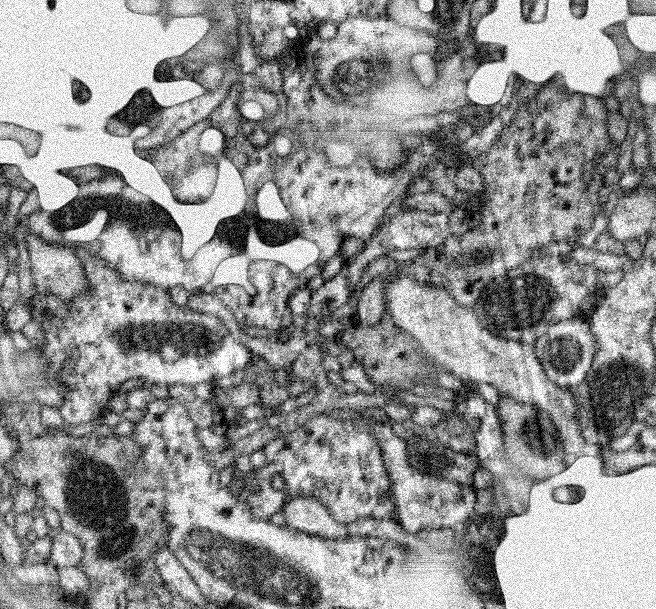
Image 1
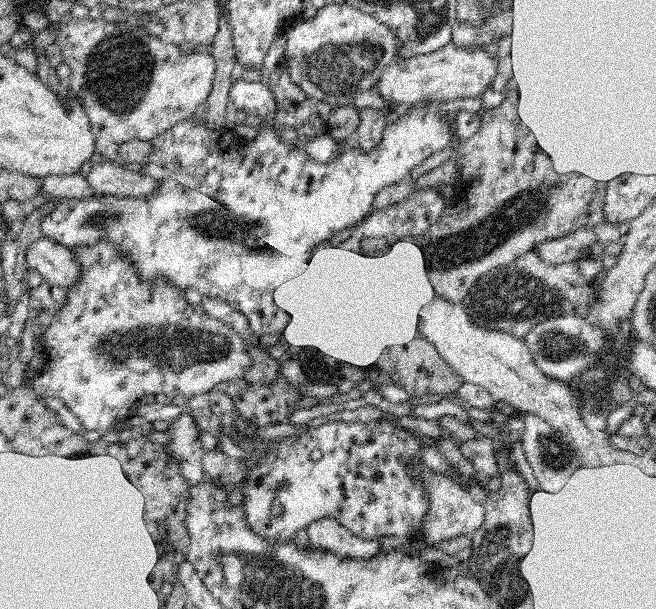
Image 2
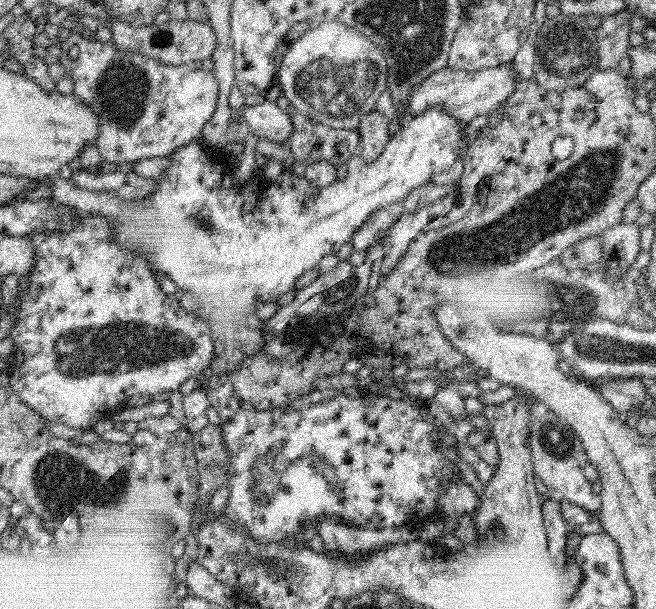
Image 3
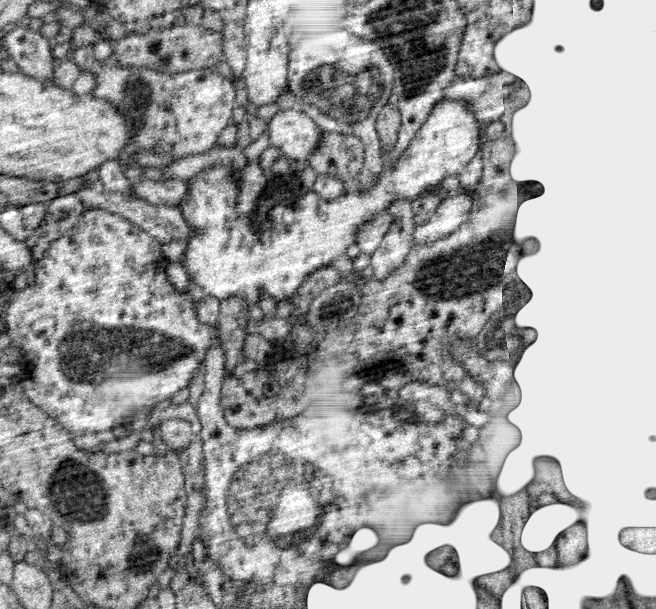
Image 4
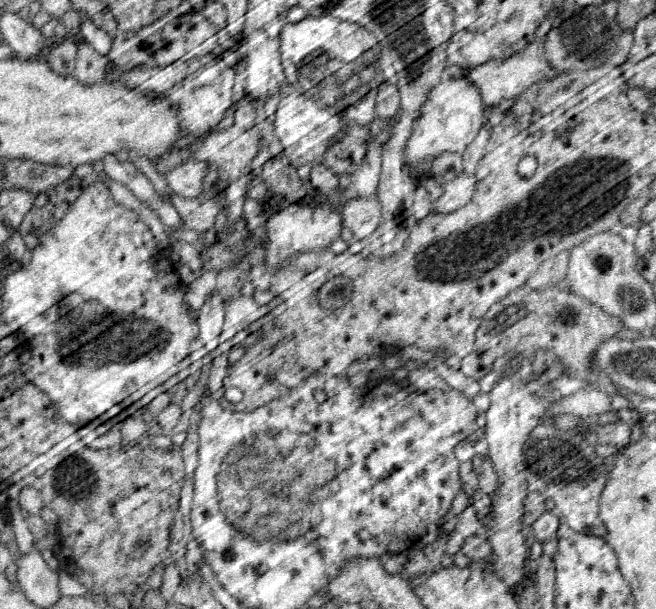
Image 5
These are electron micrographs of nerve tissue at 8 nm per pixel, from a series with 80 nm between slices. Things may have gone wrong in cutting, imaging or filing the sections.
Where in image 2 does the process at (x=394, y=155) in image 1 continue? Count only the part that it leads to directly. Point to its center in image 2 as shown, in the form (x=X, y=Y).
(x=373, y=124)

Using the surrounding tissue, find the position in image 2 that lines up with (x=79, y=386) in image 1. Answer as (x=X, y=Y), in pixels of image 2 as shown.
(x=93, y=395)

